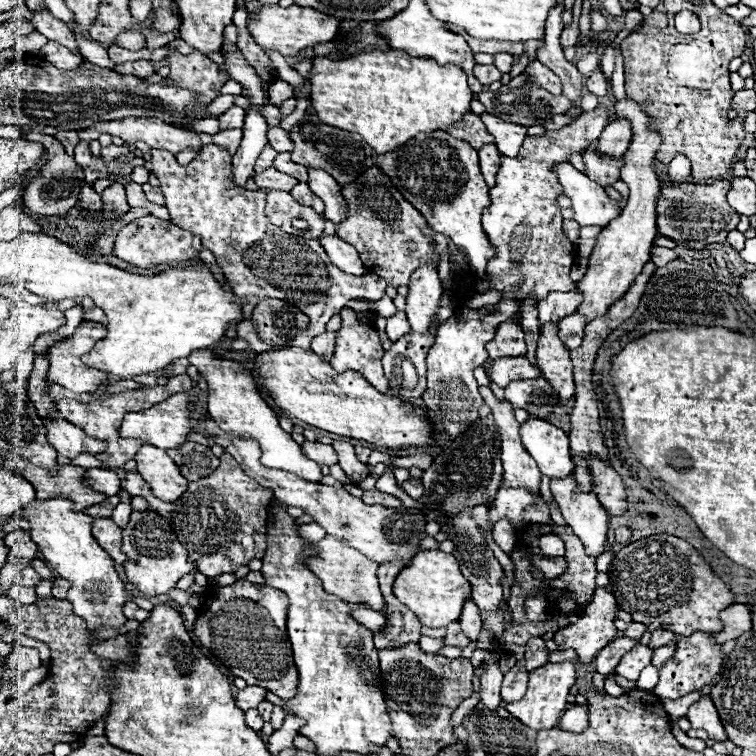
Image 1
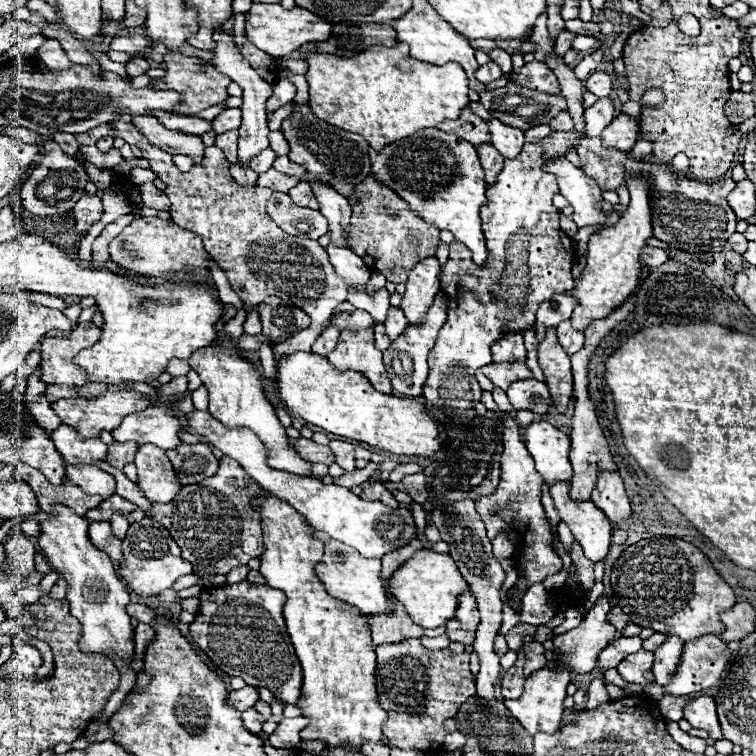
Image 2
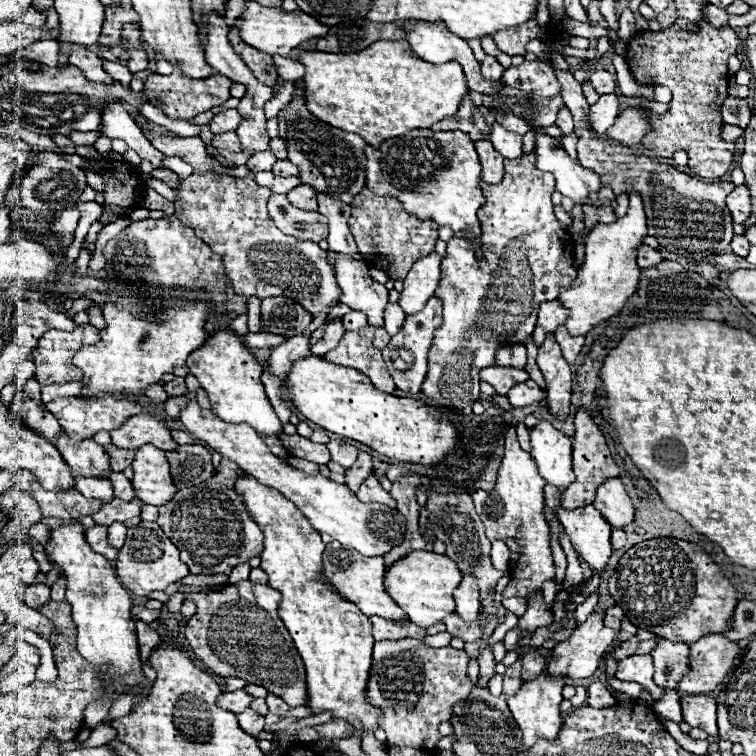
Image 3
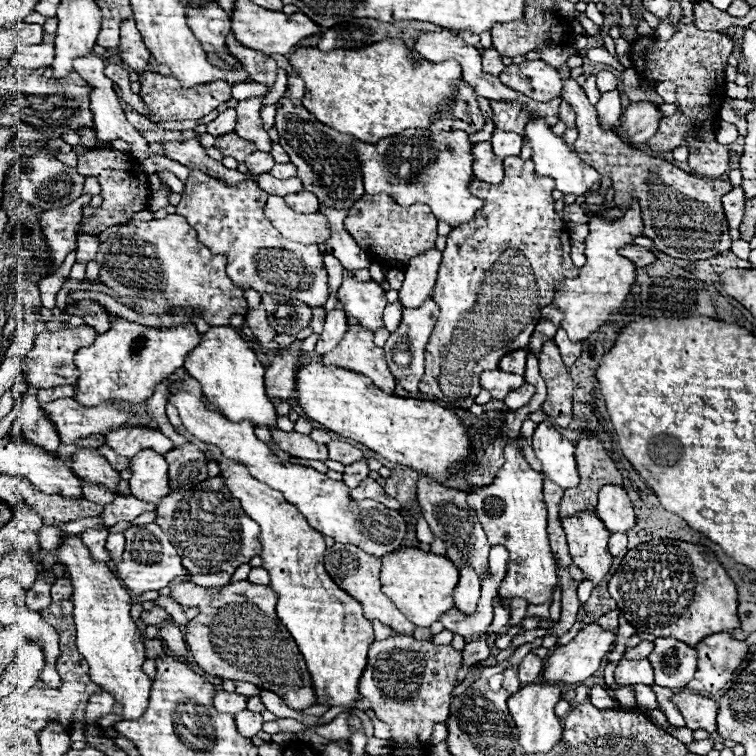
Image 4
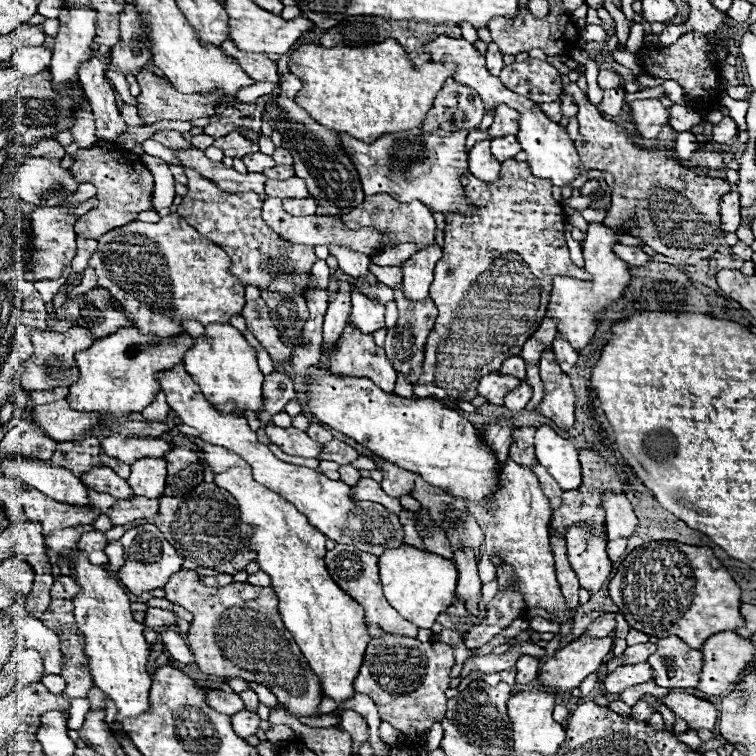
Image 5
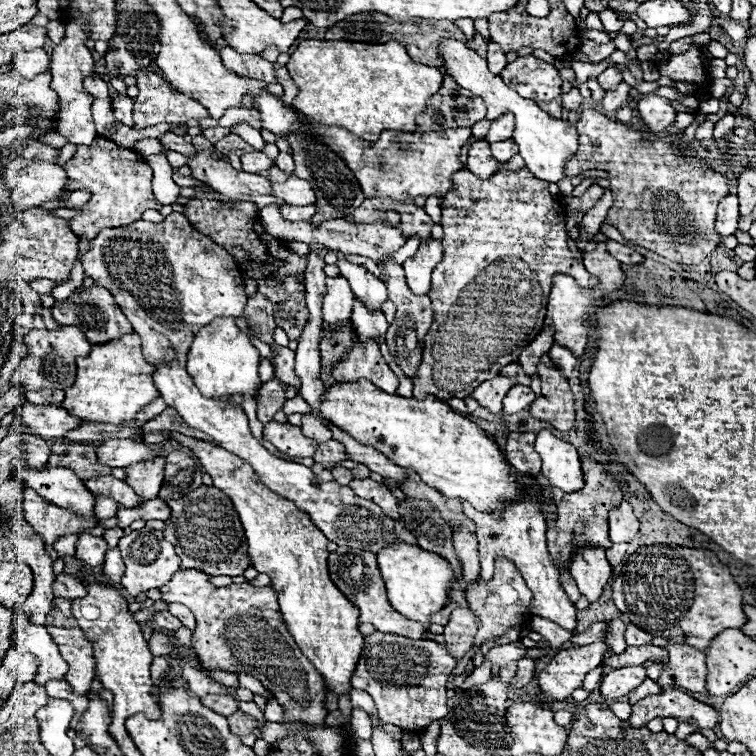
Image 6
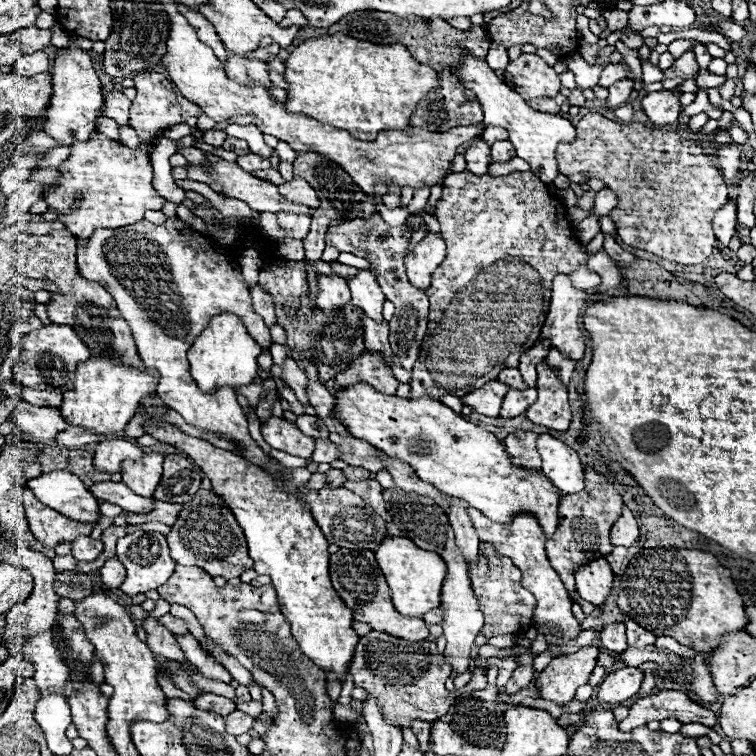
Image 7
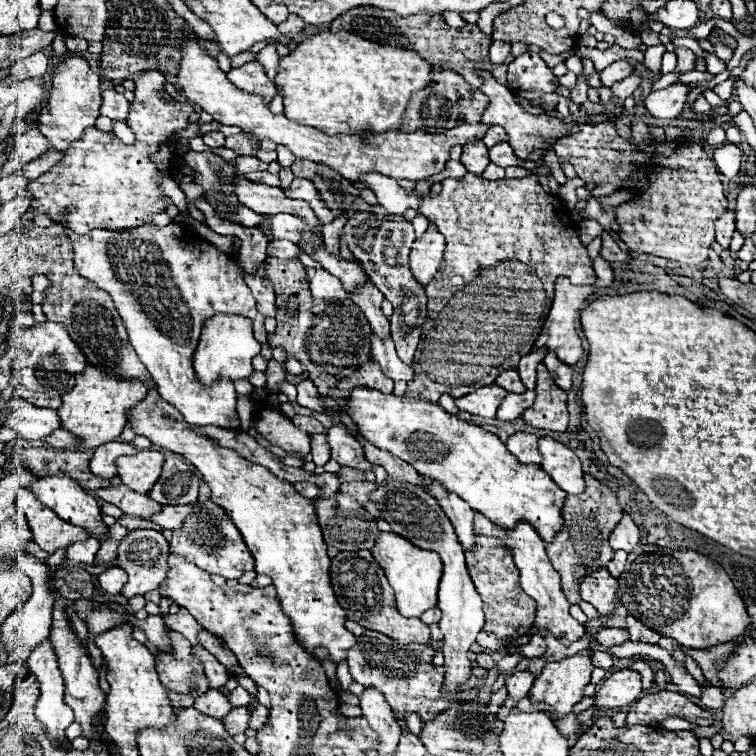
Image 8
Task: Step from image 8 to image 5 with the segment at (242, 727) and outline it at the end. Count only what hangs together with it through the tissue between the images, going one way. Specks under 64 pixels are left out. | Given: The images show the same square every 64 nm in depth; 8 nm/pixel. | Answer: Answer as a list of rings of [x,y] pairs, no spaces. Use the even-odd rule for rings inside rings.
[[[242,710],[242,712],[236,712],[236,716],[232,716],[232,728],[242,738],[248,738],[248,736],[256,734],[258,724],[260,724],[260,716],[254,714],[254,712],[244,712]]]

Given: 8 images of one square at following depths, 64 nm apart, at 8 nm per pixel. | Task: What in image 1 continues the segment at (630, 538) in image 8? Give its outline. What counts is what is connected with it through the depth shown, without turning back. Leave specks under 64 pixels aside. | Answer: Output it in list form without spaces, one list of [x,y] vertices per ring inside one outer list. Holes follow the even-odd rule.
[[[588,458],[590,470],[592,470],[592,490],[596,492],[600,504],[608,510],[610,516],[622,516],[628,510],[624,482],[618,476],[618,472],[604,464],[598,458]]]

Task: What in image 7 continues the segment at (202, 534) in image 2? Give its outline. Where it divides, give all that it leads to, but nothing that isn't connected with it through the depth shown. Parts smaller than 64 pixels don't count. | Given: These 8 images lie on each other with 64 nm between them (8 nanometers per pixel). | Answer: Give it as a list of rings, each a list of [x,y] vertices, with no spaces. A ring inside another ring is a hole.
[[[198,490],[192,502],[184,504],[180,518],[172,526],[168,534],[168,546],[172,558],[184,566],[198,566],[206,570],[210,576],[224,578],[240,578],[244,570],[252,568],[252,558],[248,556],[246,538],[236,524],[236,518],[228,508],[224,508],[224,500],[218,498],[210,490]]]

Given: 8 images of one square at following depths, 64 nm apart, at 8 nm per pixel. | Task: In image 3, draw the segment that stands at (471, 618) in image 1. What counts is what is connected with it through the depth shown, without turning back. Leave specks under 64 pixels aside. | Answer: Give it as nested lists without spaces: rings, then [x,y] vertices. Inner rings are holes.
[[[464,574],[460,588],[454,592],[456,600],[456,614],[462,616],[466,622],[474,622],[480,608],[480,592],[476,592],[476,578]]]

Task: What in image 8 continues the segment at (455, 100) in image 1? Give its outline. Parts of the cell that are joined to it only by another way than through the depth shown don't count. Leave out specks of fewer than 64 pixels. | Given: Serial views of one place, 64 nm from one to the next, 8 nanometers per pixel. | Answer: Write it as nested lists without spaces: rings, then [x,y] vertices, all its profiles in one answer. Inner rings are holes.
[[[320,32],[298,44],[278,62],[276,86],[284,98],[284,114],[330,136],[364,134],[366,128],[386,132],[400,128],[410,94],[430,82],[430,64],[414,52],[370,44],[352,32]]]

